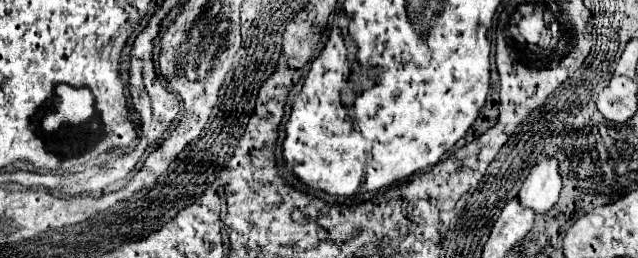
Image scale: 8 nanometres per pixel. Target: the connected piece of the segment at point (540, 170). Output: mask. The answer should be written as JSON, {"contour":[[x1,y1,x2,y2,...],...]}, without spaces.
{"contour":[[544,160,530,170,522,190,518,192,518,200,524,208,534,210,536,214,544,214,558,202,560,188,562,180,558,174,558,162]]}

